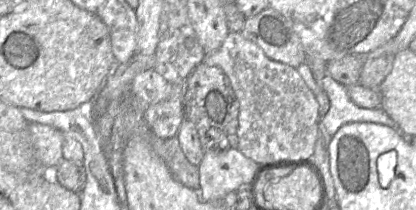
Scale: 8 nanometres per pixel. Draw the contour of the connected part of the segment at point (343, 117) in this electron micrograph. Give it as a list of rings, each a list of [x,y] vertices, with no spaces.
[[[302,63],[296,69],[315,96],[323,90],[327,94],[330,108],[321,124],[329,135],[334,136],[341,126],[352,122],[371,122],[397,128],[396,122],[381,107],[366,109],[356,105],[351,100],[347,87],[329,74],[317,82],[308,64]]]

